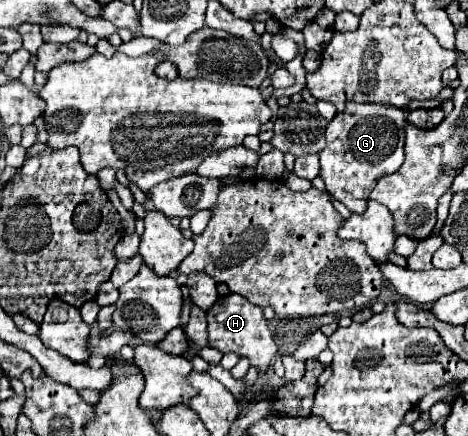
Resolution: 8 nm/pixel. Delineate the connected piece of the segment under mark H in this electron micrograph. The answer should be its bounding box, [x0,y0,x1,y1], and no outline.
[206,294,278,374]

